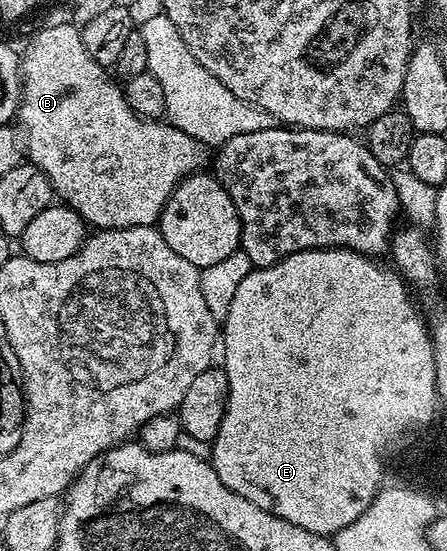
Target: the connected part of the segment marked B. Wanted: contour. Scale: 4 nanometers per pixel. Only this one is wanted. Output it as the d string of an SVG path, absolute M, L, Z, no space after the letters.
M66 21L42 28L29 41L24 55L22 51L19 61L22 86L18 124L27 162L46 176L55 198L77 211L85 224L93 223L93 228L105 231L151 227L159 220L173 189L188 176L197 174L207 159L209 162L209 148L190 137L190 133L178 129L171 121L145 119L128 104L113 76L86 53L79 26Z

